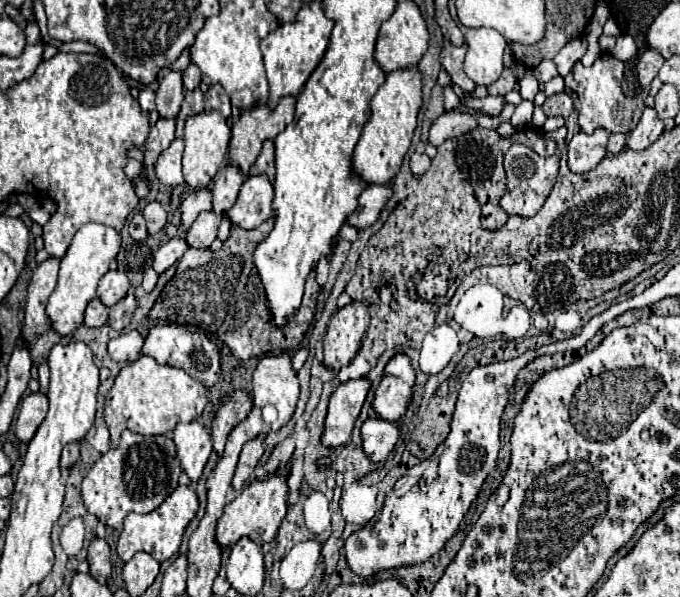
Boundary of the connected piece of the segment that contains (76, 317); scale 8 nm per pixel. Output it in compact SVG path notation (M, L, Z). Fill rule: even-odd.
M89 223L89 225L83 225L75 233L75 237L67 249L67 255L61 259L59 281L57 281L57 287L51 293L47 309L45 309L45 313L49 317L49 325L55 333L59 333L61 337L73 337L75 329L83 323L83 311L85 311L87 303L95 297L99 279L109 271L109 263L117 257L119 245L121 245L119 233L115 229L109 229L107 225Z

